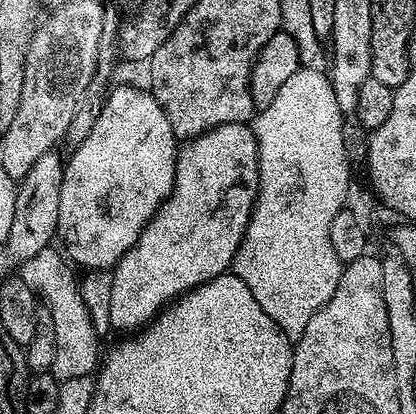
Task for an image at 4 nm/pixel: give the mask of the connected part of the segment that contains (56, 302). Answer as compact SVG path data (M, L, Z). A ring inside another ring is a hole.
M54 246L46 247L40 253L34 254L29 261L20 264L19 278L38 295L54 321L55 357L49 370L50 374L58 382L71 383L96 370L99 361L97 337L89 309L72 271L74 268L64 254L56 249Z

